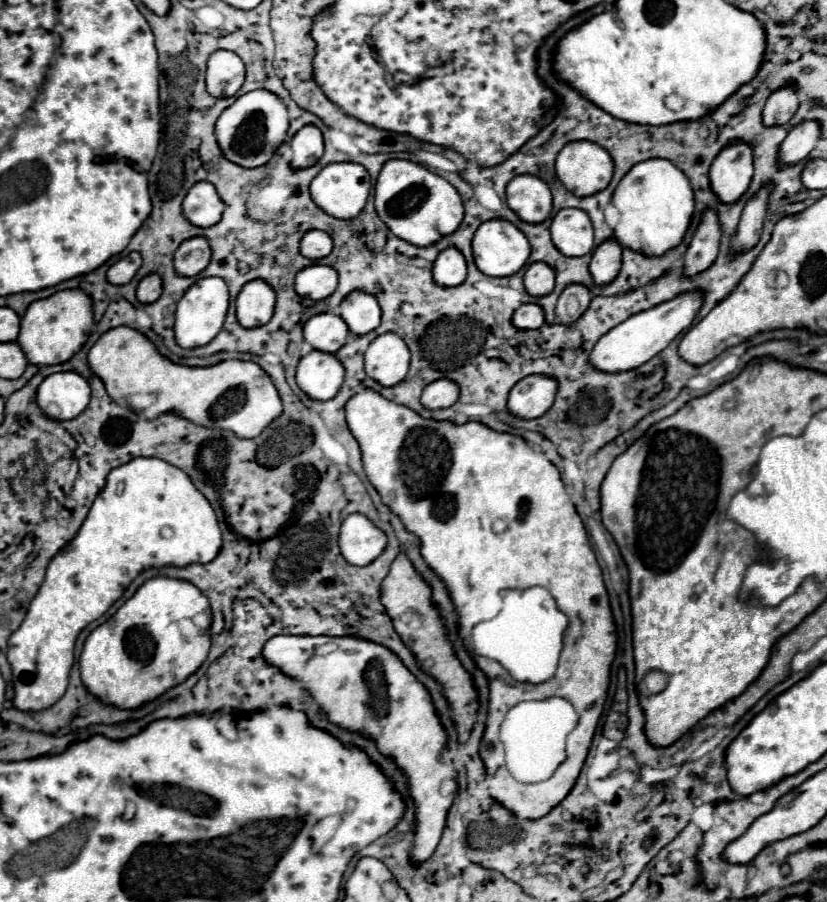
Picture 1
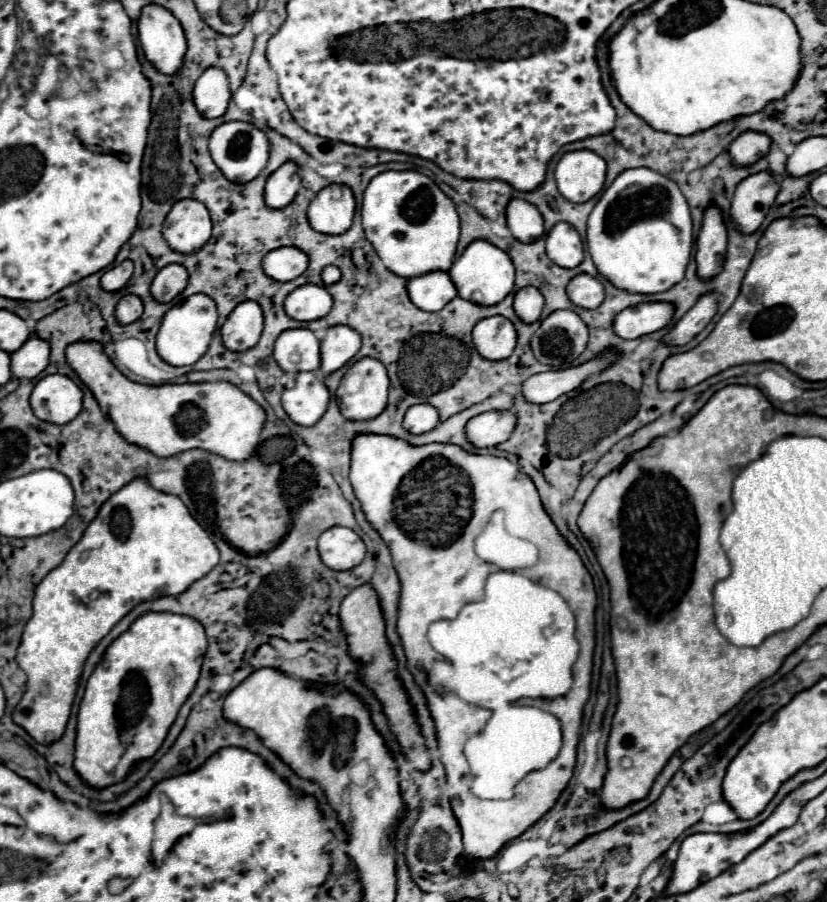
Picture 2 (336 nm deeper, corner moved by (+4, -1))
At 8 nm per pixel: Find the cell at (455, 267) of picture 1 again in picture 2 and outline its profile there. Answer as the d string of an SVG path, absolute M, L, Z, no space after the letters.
M449 274L415 276L407 280L405 288L407 288L411 302L425 312L437 312L457 296L457 290Z

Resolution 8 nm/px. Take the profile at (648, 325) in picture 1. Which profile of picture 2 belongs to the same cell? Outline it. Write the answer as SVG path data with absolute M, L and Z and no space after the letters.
M605 354L603 358L599 358L599 362L585 362L577 368L549 370L543 374L529 376L521 384L521 394L523 394L525 402L529 402L529 404L551 402L551 400L559 398L561 394L567 394L567 392L575 390L577 386L581 386L583 378L589 378L591 374L595 374L595 370L603 370L603 366L607 366L607 362L611 362L611 354Z

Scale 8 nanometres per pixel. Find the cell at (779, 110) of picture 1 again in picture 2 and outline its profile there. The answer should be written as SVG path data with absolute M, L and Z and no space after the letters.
M743 132L735 142L729 146L729 156L735 166L751 166L759 158L767 154L771 140L761 132Z

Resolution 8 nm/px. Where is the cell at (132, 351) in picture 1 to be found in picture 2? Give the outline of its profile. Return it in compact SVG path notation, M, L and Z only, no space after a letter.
M75 342L75 344L67 346L67 362L77 372L81 382L93 392L103 414L107 416L107 420L113 422L115 430L129 444L141 446L159 458L169 458L169 456L177 456L185 450L201 448L211 454L223 456L225 460L243 462L243 460L251 458L255 446L259 444L259 434L261 434L261 428L265 422L265 412L255 400L251 400L245 392L241 392L237 386L233 386L229 382L163 384L163 386L137 384L137 382L131 382L129 378L125 378L111 364L111 360L103 352L101 344L97 344L97 342Z

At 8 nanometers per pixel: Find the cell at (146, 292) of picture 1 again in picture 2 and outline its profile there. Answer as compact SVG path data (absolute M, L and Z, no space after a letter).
M127 294L119 300L117 308L115 308L115 318L119 324L131 324L135 320L139 320L143 314L143 304L141 298L135 298L133 294Z

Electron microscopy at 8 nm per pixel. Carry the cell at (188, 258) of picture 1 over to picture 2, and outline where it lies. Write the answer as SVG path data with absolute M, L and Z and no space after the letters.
M171 264L159 270L159 274L155 276L151 284L151 296L157 302L165 304L171 302L179 292L183 292L185 286L187 286L187 270L183 270L183 266L179 264Z

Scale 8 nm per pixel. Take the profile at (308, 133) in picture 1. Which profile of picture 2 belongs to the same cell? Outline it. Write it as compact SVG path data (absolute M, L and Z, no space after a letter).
M285 162L281 168L277 168L265 184L265 204L267 208L281 210L289 206L301 188L299 182L299 168L293 162Z

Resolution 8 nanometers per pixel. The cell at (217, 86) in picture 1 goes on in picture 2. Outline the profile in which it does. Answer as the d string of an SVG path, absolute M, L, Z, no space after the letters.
M221 68L205 70L195 82L193 104L203 118L221 118L227 110L229 98L229 80Z

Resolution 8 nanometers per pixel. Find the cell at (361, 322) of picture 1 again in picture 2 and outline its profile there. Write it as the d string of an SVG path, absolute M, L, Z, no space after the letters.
M333 326L321 342L321 374L329 376L347 364L361 348L361 338L349 326Z

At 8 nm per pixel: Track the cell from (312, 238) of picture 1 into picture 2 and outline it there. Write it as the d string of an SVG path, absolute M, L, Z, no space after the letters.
M295 248L271 250L263 258L263 272L277 282L289 282L301 276L305 270L307 270L307 254Z

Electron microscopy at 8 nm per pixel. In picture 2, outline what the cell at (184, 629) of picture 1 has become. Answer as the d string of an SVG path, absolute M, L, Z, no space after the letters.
M163 612L143 614L135 624L131 624L127 632L123 632L107 648L103 660L97 664L95 672L87 682L85 696L77 714L77 742L73 768L87 786L103 790L107 786L123 782L137 762L155 756L171 724L177 718L179 708L189 698L199 680L205 650L207 638L199 622L181 614Z

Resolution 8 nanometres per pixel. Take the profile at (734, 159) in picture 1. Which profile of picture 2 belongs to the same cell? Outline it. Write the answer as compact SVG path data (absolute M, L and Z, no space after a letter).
M717 206L705 210L703 226L697 236L697 276L701 280L709 280L719 274L723 268L723 258L727 250L727 230Z

